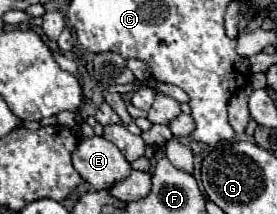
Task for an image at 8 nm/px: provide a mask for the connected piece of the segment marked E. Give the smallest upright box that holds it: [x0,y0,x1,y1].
[72,137,132,191]

